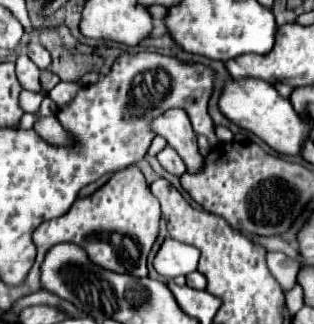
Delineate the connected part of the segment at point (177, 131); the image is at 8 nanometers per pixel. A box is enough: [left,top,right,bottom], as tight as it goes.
[151,109,205,173]

